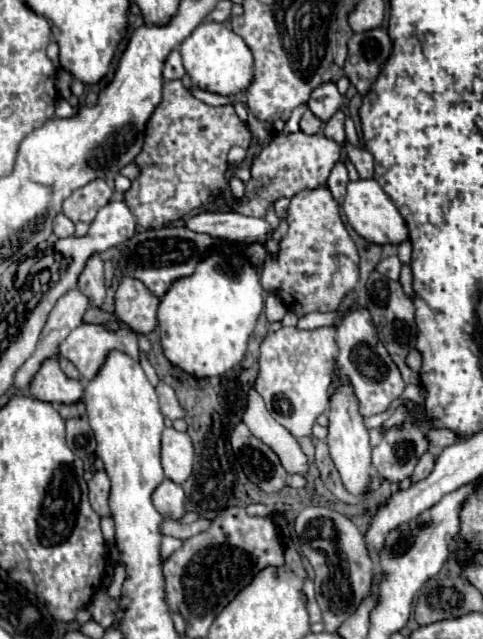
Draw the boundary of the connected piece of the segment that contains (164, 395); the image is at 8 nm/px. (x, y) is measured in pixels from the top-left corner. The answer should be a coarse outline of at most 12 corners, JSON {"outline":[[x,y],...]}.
{"outline":[[156,385],[160,411],[172,421],[184,417],[172,387]]}

